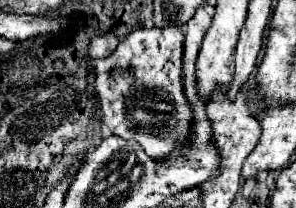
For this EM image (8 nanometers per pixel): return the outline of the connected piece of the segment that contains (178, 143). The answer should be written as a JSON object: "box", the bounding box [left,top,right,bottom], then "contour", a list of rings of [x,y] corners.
{"box":[94,26,192,158],"contour":[[[176,26],[134,30],[120,40],[110,58],[94,64],[102,122],[112,134],[136,140],[150,158],[166,158],[174,150],[184,150],[192,134],[192,104],[184,92],[182,52],[184,36]]]}

